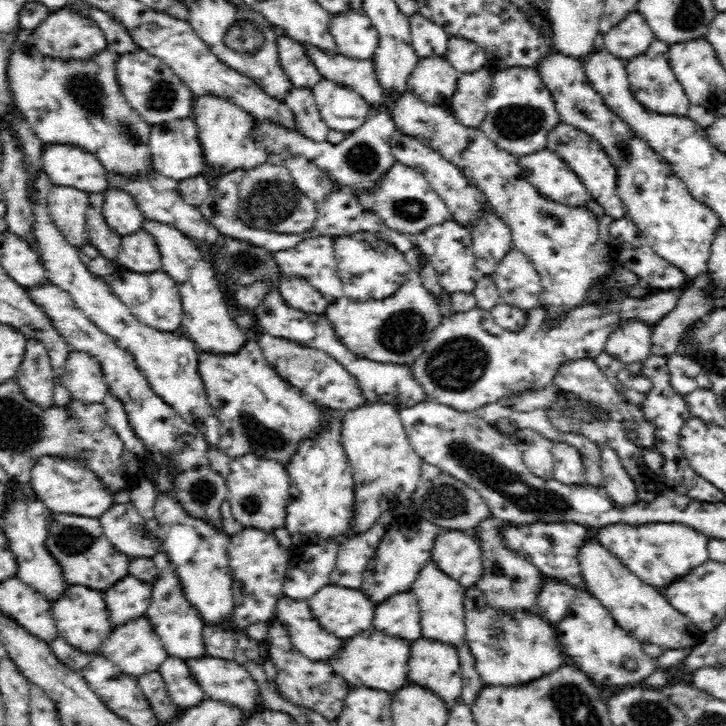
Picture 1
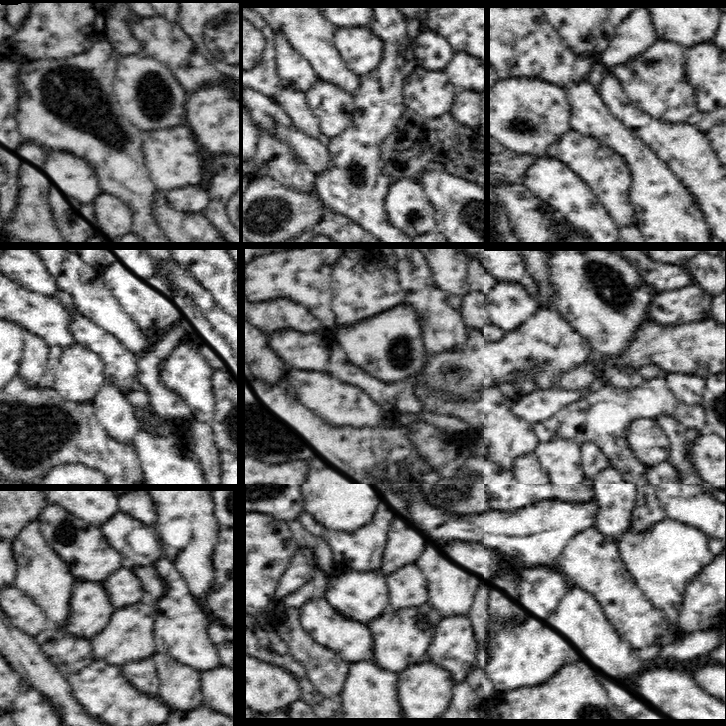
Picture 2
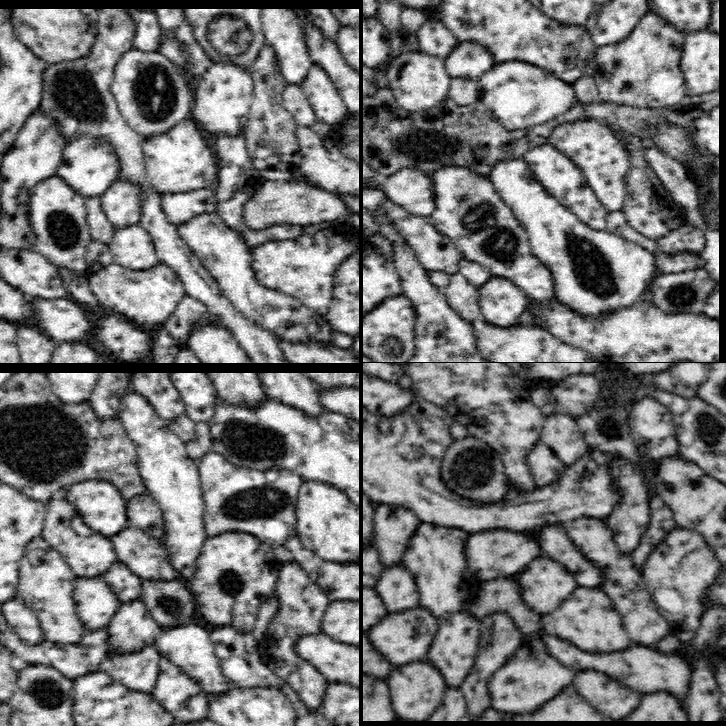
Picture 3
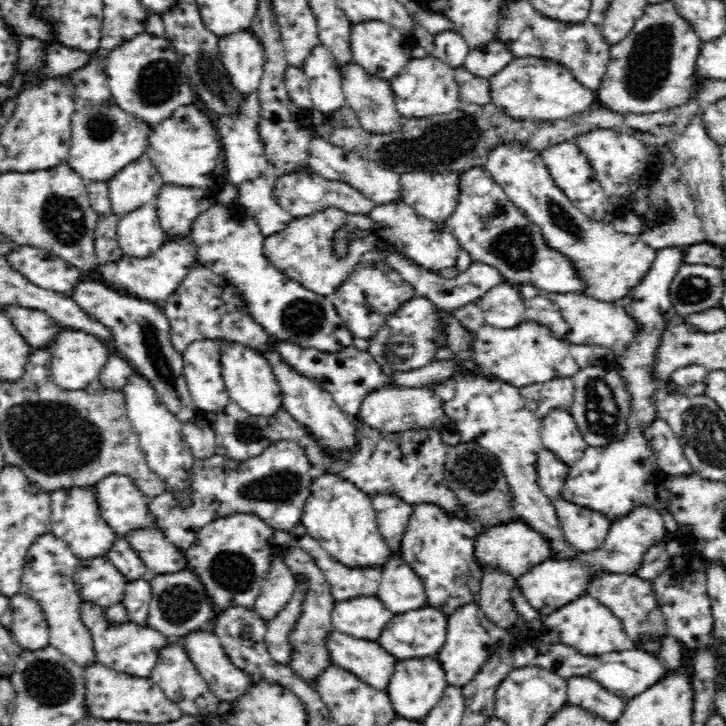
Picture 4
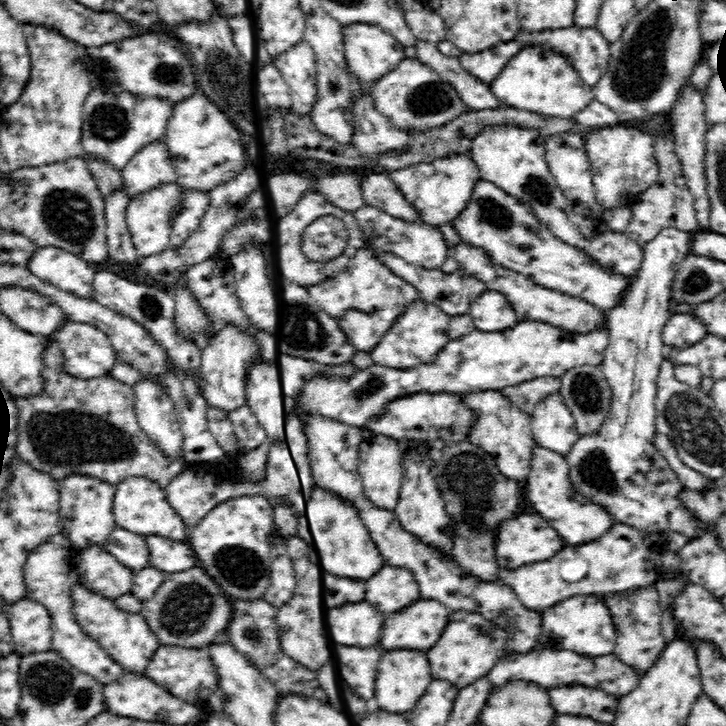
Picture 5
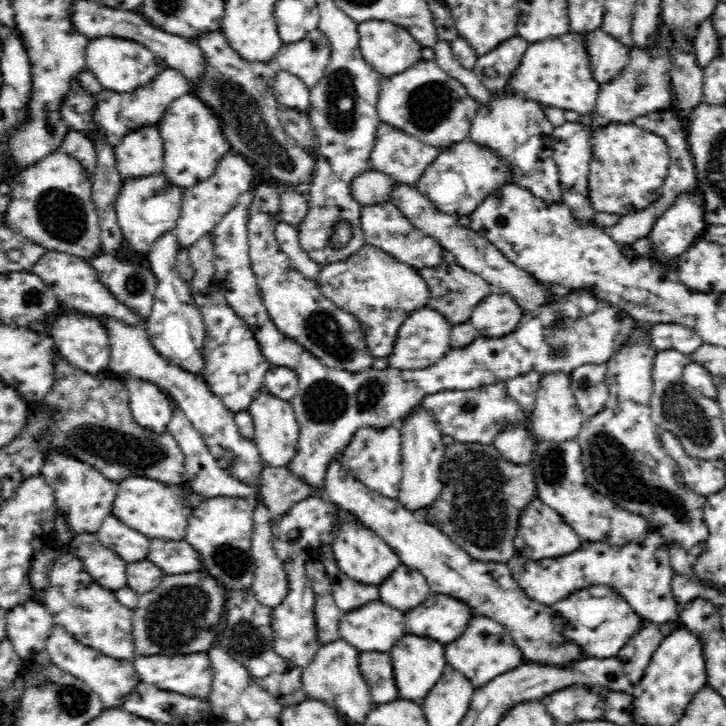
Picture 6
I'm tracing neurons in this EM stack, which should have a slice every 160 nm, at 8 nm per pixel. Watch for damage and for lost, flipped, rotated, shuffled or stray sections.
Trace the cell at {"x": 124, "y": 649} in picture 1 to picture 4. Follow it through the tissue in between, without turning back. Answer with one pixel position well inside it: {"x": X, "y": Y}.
{"x": 137, "y": 600}

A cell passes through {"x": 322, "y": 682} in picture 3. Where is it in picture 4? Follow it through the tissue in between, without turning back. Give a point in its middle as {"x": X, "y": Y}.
{"x": 310, "y": 659}

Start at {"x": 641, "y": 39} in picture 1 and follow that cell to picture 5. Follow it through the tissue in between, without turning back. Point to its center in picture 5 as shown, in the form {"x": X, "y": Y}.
{"x": 620, "y": 8}

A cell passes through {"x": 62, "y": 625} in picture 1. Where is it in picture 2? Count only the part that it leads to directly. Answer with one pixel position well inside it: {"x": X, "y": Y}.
{"x": 91, "y": 611}

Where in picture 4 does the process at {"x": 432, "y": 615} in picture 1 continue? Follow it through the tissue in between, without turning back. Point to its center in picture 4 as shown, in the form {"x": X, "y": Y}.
{"x": 440, "y": 548}

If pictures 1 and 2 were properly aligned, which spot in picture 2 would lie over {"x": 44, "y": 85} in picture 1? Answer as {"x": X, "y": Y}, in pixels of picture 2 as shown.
{"x": 34, "y": 94}

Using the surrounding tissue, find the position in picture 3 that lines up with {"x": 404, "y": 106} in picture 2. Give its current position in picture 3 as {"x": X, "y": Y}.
{"x": 399, "y": 92}

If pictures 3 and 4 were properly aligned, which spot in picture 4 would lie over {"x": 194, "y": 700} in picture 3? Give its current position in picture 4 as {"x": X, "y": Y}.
{"x": 199, "y": 691}

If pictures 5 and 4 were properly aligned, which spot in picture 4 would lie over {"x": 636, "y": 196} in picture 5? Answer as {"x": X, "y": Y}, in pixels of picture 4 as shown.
{"x": 640, "y": 195}

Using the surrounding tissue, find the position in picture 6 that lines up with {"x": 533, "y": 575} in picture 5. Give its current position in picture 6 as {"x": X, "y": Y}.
{"x": 541, "y": 574}

